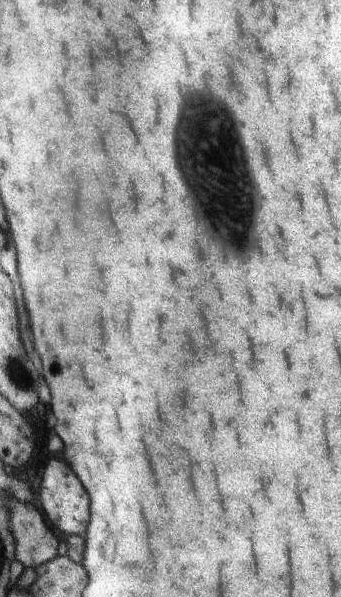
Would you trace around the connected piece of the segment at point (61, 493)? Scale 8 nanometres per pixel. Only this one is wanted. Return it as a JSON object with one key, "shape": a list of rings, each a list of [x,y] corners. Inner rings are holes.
{"shape":[[[54,457],[45,471],[41,490],[41,504],[50,524],[56,526],[66,535],[81,535],[88,537],[88,527],[92,521],[92,497],[74,469],[66,463],[63,457]]]}

